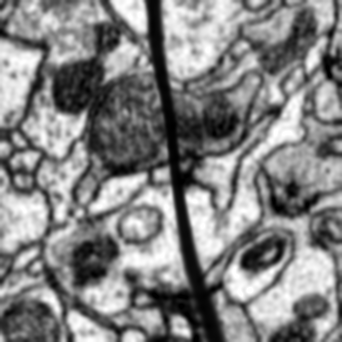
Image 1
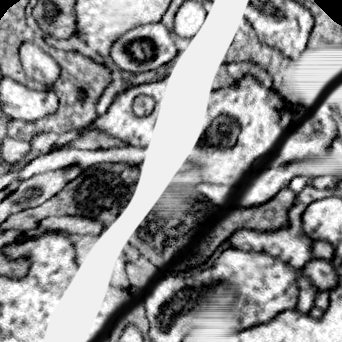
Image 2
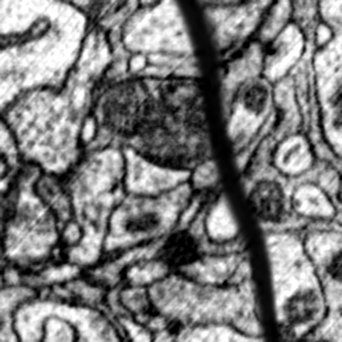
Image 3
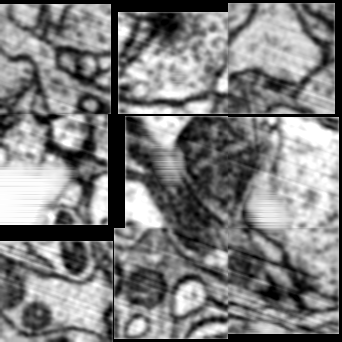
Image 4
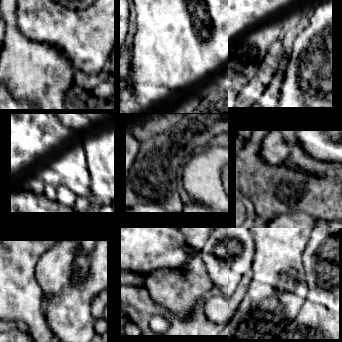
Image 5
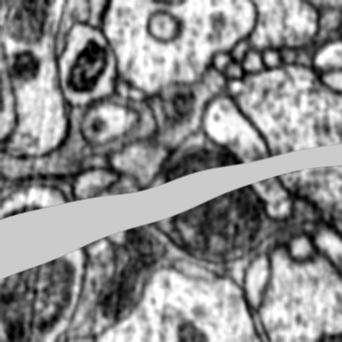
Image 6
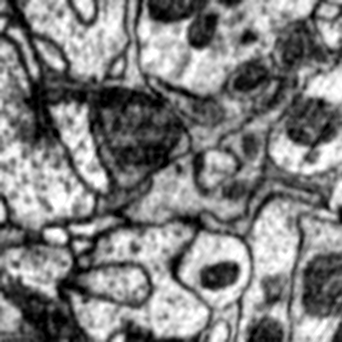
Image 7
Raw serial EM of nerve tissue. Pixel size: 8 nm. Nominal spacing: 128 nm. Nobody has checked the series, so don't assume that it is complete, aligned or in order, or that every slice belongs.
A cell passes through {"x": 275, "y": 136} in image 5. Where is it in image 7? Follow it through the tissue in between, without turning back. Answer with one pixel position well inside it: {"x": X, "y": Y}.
{"x": 215, "y": 165}

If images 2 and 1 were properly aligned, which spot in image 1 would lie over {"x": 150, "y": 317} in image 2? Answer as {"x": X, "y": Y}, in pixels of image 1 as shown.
{"x": 116, "y": 32}

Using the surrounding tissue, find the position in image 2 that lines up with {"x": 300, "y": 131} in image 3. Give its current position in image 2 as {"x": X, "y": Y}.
{"x": 25, "y": 131}

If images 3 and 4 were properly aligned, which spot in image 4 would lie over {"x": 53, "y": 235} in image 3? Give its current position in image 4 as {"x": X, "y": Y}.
{"x": 105, "y": 40}

